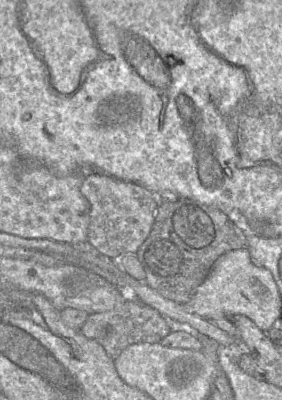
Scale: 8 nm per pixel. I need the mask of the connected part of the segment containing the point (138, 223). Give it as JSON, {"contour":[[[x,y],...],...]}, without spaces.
{"contour":[[[102,173],[85,174],[81,193],[90,204],[87,243],[110,259],[126,253],[136,254],[152,230],[159,198],[134,182]]]}

